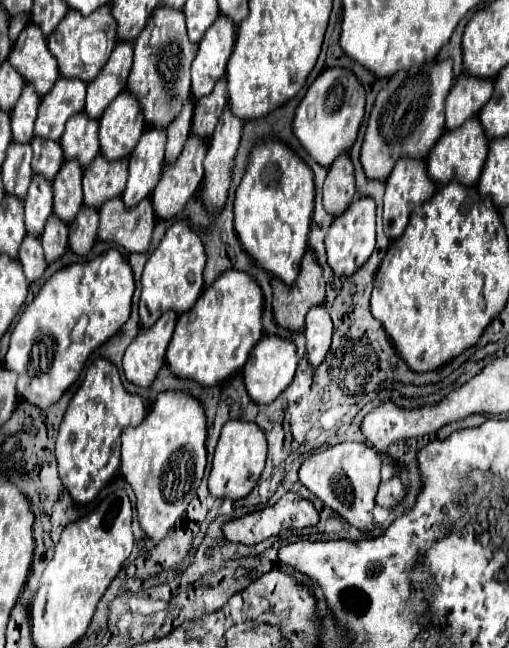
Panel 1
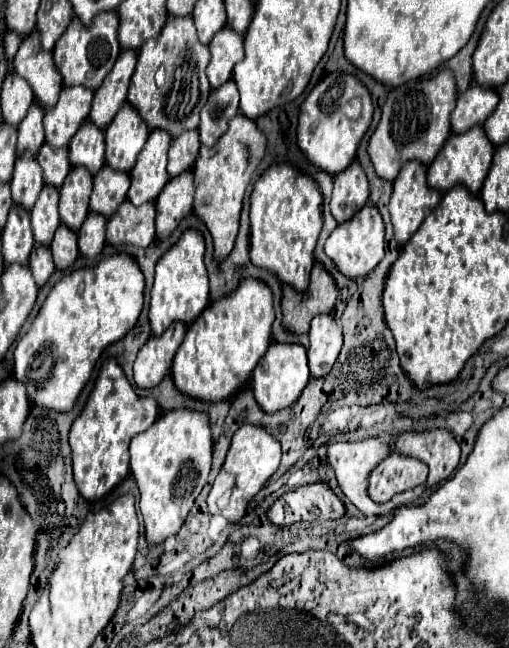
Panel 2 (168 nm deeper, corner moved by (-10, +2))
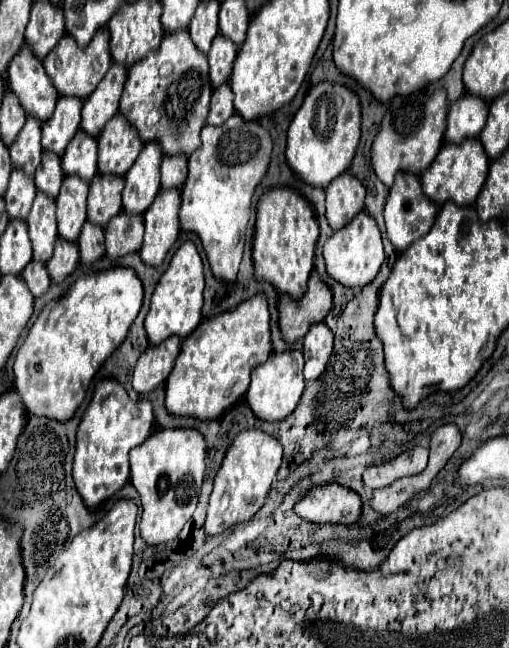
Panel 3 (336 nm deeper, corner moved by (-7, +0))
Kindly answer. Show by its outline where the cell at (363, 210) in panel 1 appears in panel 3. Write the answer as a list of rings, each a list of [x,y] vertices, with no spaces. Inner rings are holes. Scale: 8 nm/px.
[[[359,212],[347,226],[333,232],[333,236],[323,246],[323,256],[325,256],[325,264],[327,264],[327,274],[333,280],[337,280],[339,284],[343,284],[347,288],[357,288],[357,286],[369,284],[377,276],[377,272],[385,260],[381,232],[379,232],[375,220],[367,212]]]

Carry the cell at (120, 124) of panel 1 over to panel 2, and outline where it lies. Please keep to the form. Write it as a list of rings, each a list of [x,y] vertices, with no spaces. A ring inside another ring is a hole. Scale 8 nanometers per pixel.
[[[126,102],[106,128],[106,164],[130,172],[148,140],[148,134],[150,130],[142,122],[138,110]]]

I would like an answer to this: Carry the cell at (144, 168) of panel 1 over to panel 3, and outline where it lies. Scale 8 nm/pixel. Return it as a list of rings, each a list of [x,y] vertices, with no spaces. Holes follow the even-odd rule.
[[[145,144],[135,164],[125,174],[123,212],[127,212],[129,216],[141,216],[159,194],[161,160],[163,154],[159,152],[159,144]]]

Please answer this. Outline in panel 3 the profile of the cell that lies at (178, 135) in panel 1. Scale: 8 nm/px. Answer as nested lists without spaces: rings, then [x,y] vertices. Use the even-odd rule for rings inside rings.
[[[165,156],[161,164],[161,188],[181,188],[187,180],[187,158]]]

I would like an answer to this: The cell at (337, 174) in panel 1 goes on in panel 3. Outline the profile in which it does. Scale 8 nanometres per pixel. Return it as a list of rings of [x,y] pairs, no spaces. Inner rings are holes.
[[[349,172],[337,176],[327,188],[327,222],[333,230],[343,228],[365,206],[365,186]]]

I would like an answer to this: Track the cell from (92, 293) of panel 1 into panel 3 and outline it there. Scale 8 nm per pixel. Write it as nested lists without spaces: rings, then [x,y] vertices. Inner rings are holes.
[[[111,268],[97,274],[81,276],[57,302],[55,306],[45,306],[29,334],[15,356],[15,388],[23,400],[29,414],[39,418],[49,418],[57,422],[67,422],[75,410],[85,400],[87,388],[97,374],[99,366],[119,348],[119,344],[129,334],[133,320],[137,318],[143,302],[143,286],[131,268]]]

